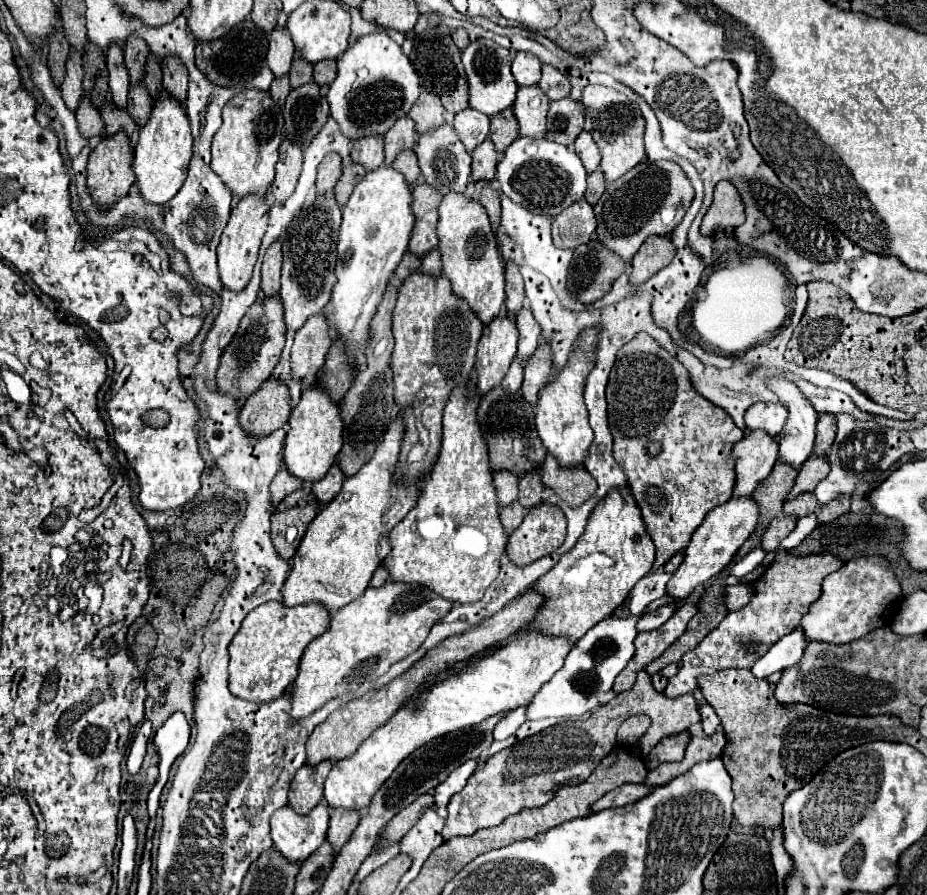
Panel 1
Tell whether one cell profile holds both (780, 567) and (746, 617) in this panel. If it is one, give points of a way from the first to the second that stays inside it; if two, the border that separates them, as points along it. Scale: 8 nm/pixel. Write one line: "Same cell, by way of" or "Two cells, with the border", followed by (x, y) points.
Same cell, by way of (785, 589), (770, 621), (752, 625)

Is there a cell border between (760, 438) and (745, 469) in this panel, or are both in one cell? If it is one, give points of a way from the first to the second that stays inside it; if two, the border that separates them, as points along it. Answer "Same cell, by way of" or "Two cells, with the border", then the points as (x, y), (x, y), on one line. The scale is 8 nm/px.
Same cell, by way of (747, 453)

